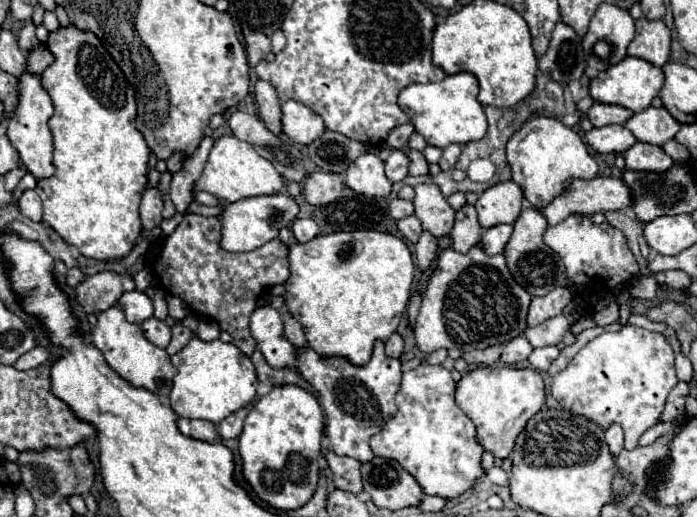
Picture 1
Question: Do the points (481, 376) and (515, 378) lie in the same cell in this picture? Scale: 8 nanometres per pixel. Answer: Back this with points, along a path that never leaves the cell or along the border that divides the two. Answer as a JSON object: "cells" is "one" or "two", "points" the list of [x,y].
{"cells":"one","points":[[497,383]]}

